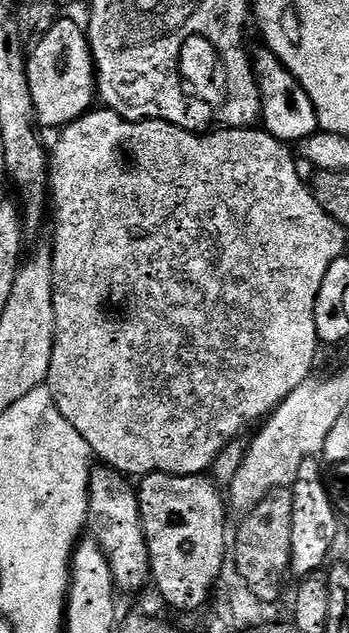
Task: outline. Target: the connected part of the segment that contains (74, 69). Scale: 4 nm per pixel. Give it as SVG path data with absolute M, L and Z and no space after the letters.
M58 20L37 41L40 42L33 49L31 46L26 57L30 95L34 99L37 122L45 130L56 131L93 108L98 97L96 62L92 60L92 47L81 22L79 25L76 21Z

